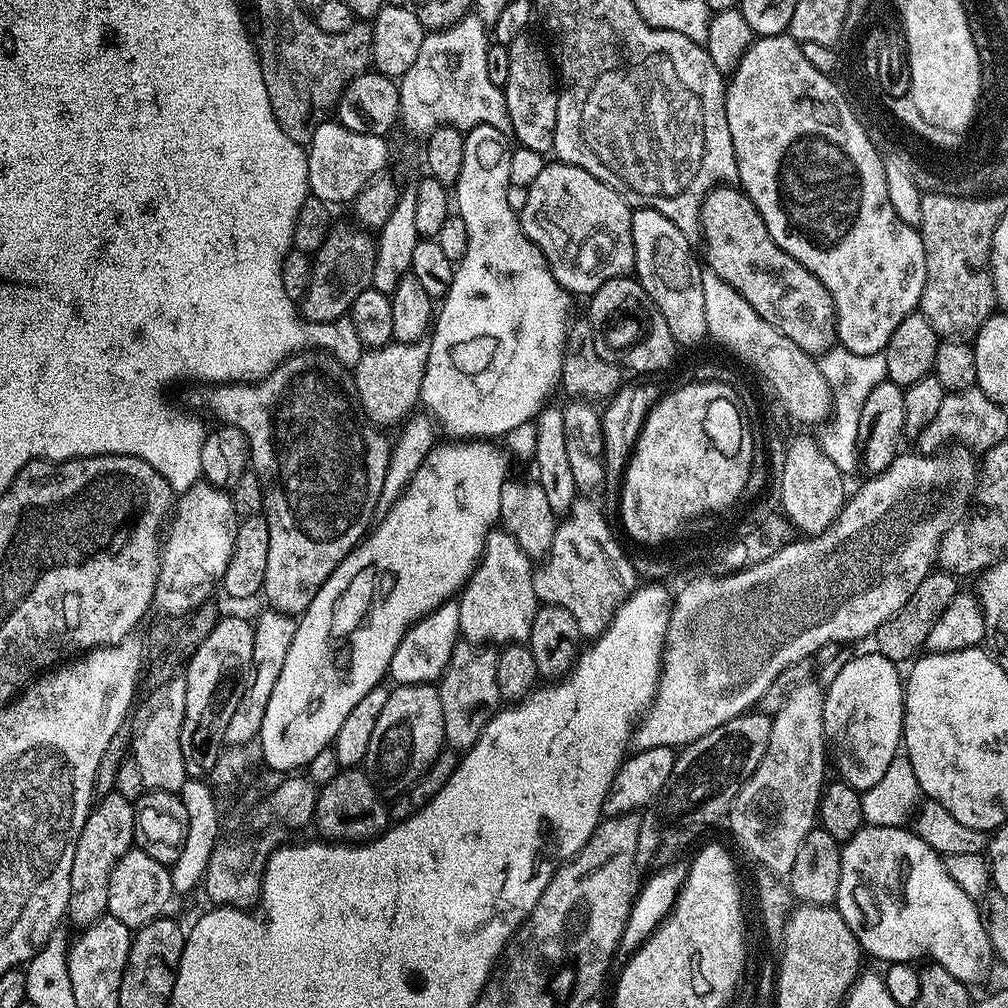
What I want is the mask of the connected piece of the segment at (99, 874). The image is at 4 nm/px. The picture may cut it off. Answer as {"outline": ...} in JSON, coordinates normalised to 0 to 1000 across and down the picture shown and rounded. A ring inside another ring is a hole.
{"outline":[[[112,785],[98,791],[97,797],[88,806],[85,815],[81,819],[81,827],[77,827],[77,839],[73,839],[73,859],[69,859],[69,895],[67,896],[66,912],[72,913],[80,919],[88,919],[103,910],[107,903],[107,884],[109,883],[109,867],[127,842],[132,840],[135,828],[133,827],[133,812],[135,803],[132,795],[121,792],[121,788]]]}

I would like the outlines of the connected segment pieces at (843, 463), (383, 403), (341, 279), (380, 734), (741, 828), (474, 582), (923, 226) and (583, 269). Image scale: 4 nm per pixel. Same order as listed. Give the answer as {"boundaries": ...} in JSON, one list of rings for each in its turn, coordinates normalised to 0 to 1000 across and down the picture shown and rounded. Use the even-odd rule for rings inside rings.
{"boundaries":[[[[827,343],[822,349],[818,349],[813,354],[812,360],[825,388],[823,415],[825,426],[817,434],[813,433],[812,438],[831,466],[836,470],[842,470],[847,466],[850,467],[853,459],[851,423],[855,415],[855,403],[859,403],[859,395],[863,395],[863,387],[867,387],[867,383],[871,383],[878,377],[879,355],[876,349],[856,353]]],[[[419,336],[413,341],[390,339],[356,350],[357,358],[354,359],[353,365],[351,364],[352,394],[366,422],[381,426],[388,421],[396,422],[410,412],[411,406],[418,400],[417,388],[426,348],[426,338]]],[[[349,222],[330,224],[327,232],[323,232],[323,240],[309,255],[310,275],[306,292],[300,299],[301,316],[327,321],[337,314],[344,314],[351,296],[355,296],[359,288],[369,285],[373,240],[368,229]]],[[[398,679],[386,686],[383,700],[379,700],[379,708],[375,708],[371,728],[367,728],[367,744],[363,744],[359,762],[365,767],[374,786],[378,788],[386,786],[386,791],[392,792],[420,770],[440,741],[440,717],[436,682],[429,679]]],[[[802,678],[791,679],[779,692],[776,704],[766,711],[760,748],[756,748],[756,756],[732,784],[720,811],[727,831],[751,853],[750,857],[777,871],[788,859],[797,832],[811,820],[813,788],[819,778],[819,689],[813,678]]],[[[489,526],[482,534],[476,558],[454,591],[456,629],[465,639],[503,641],[519,639],[528,628],[534,596],[530,589],[529,557],[502,527]]],[[[921,188],[914,193],[911,229],[919,252],[919,284],[915,284],[911,309],[917,313],[919,319],[923,319],[923,323],[927,323],[929,332],[934,338],[967,338],[970,327],[989,309],[984,267],[977,266],[976,261],[984,260],[979,254],[980,235],[994,205],[995,202],[989,199],[953,201],[950,196],[940,196],[937,188]]],[[[559,161],[541,162],[538,173],[530,177],[523,187],[522,204],[515,210],[516,227],[538,248],[544,267],[550,276],[568,295],[586,295],[597,283],[614,274],[624,273],[630,267],[629,232],[627,231],[628,207],[601,181],[589,177],[581,169]]]]}

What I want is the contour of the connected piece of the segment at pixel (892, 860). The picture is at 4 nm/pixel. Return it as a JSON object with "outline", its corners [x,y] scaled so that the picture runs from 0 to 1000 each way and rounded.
{"outline":[[[861,817],[850,823],[842,833],[836,834],[833,842],[834,870],[831,871],[831,883],[827,899],[835,907],[839,919],[843,919],[843,923],[850,935],[853,936],[854,941],[860,947],[862,944],[867,951],[877,952],[876,954],[880,954],[881,956],[899,956],[902,954],[913,954],[920,950],[924,955],[934,956],[938,962],[942,962],[942,966],[946,966],[946,970],[950,970],[955,976],[961,978],[972,976],[983,966],[984,956],[986,957],[984,936],[982,935],[980,918],[977,910],[974,908],[973,898],[946,875],[946,871],[939,865],[938,850],[925,842],[908,824],[902,823],[900,825],[900,823],[902,822],[897,819],[885,820],[883,818]]]}

